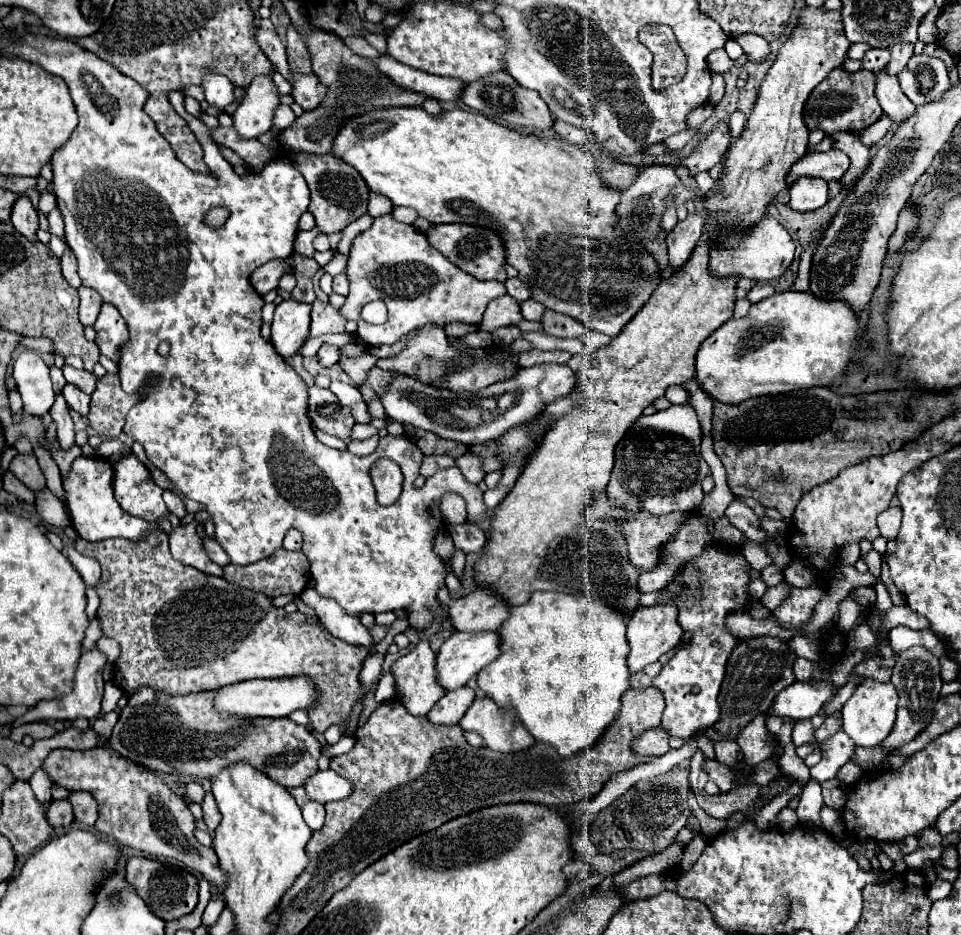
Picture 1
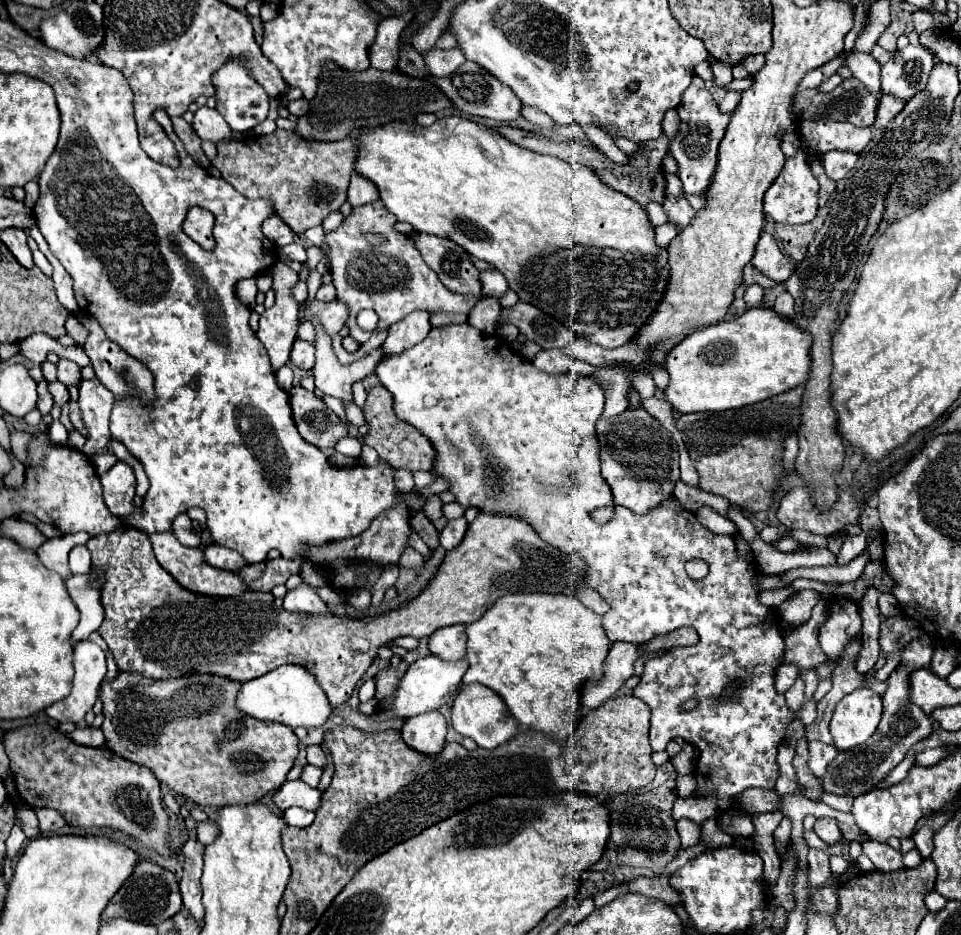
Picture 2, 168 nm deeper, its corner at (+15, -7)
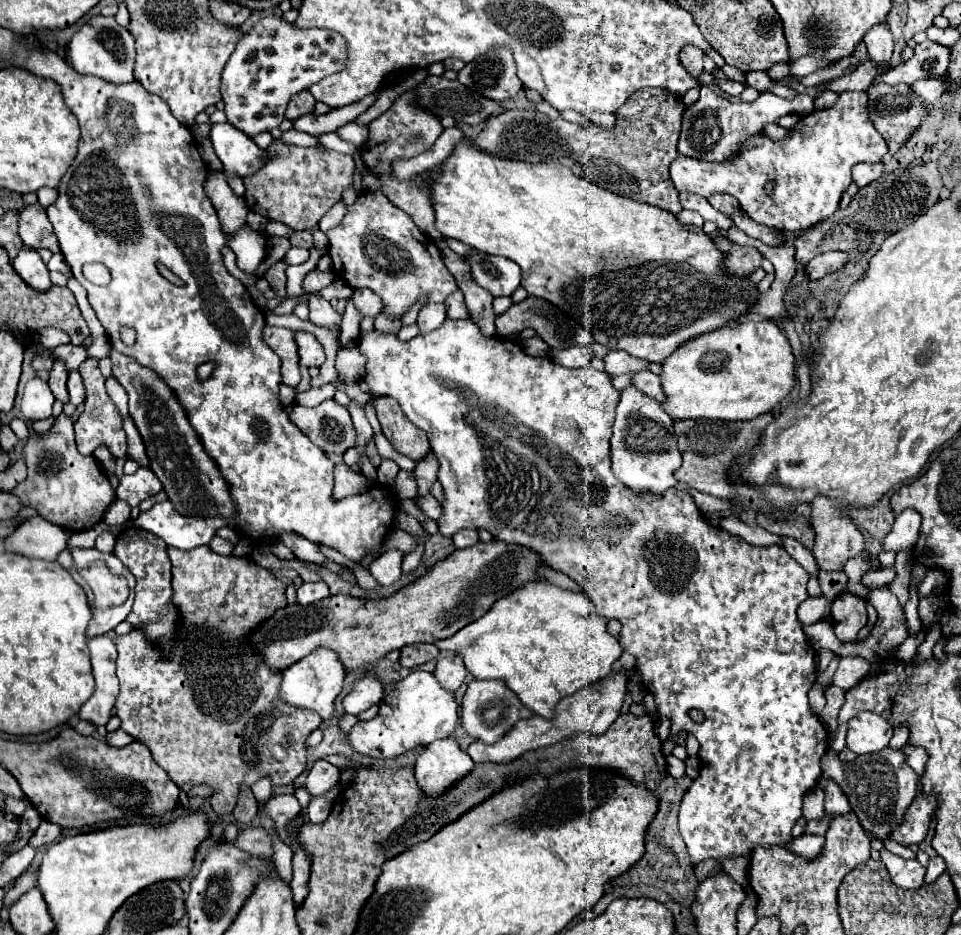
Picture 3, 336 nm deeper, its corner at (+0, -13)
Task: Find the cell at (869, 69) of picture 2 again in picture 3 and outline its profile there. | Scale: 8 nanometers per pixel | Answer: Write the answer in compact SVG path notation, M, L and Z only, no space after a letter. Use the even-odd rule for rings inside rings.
M886 24L874 26L864 36L864 44L868 48L868 60L874 62L878 70L888 70L890 60L892 60L892 46L894 46L894 40L892 40L888 26Z

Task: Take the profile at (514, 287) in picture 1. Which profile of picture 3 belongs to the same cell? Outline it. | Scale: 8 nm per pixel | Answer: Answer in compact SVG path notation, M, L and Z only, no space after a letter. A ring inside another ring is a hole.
M474 252L466 256L472 266L472 276L476 282L490 290L494 296L512 296L512 292L520 286L522 270L516 262L500 256L490 256L484 252Z

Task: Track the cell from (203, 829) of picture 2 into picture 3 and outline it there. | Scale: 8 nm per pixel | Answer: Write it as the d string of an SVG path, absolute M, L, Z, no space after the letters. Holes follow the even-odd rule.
M246 828L240 830L232 844L252 856L272 856L272 846L268 842L268 834L262 828Z

